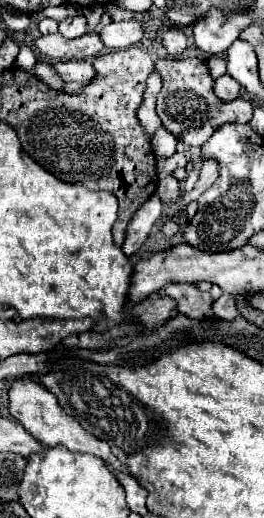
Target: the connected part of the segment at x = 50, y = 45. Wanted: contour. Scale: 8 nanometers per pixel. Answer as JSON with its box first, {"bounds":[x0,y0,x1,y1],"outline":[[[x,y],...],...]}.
{"bounds":[34,33,104,61],"outline":[[[54,33],[48,37],[38,37],[34,41],[38,51],[46,55],[48,59],[60,59],[60,61],[70,61],[70,59],[94,59],[104,51],[104,43],[96,33],[86,33],[78,39],[64,39],[62,35]]]}

